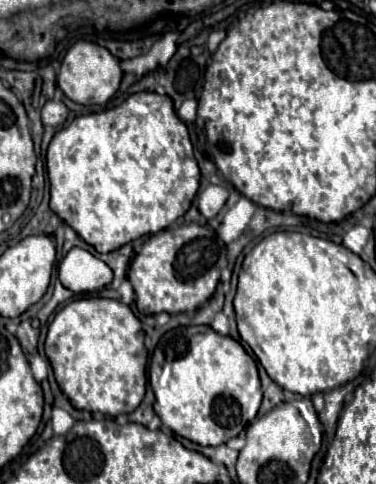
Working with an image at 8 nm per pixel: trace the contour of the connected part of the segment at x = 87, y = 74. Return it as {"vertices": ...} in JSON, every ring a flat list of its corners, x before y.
{"vertices":[[77,41,67,51,67,55,61,63,61,69,59,69,59,75,57,75,57,85,75,103,103,105,119,89,121,77,123,77,123,71,119,67,119,61,105,47,99,47,91,41]]}

